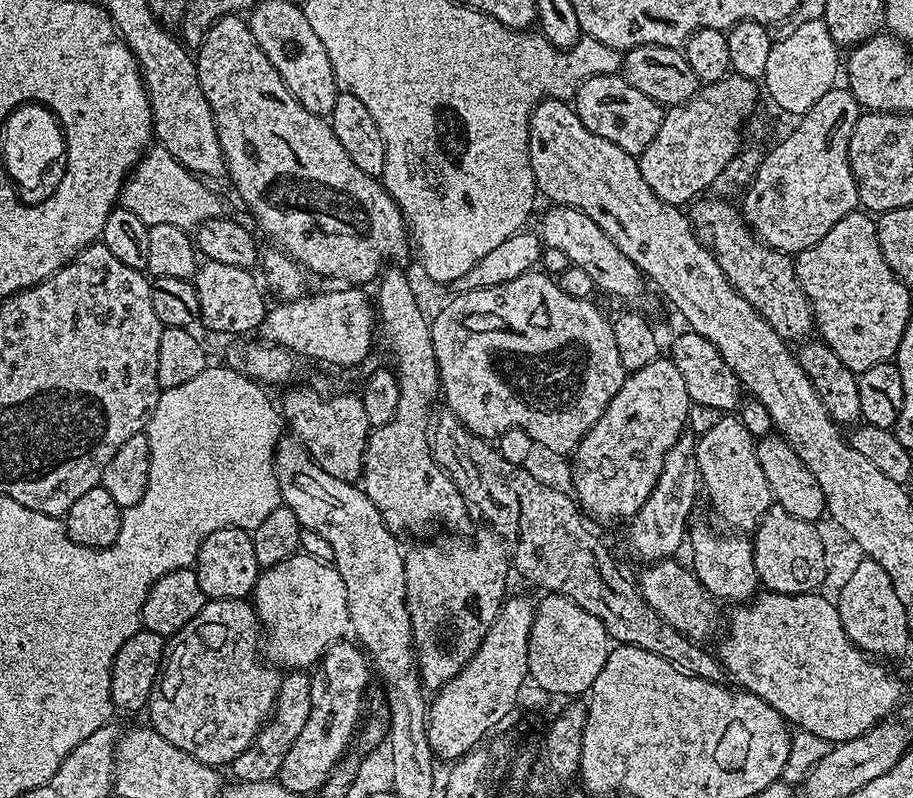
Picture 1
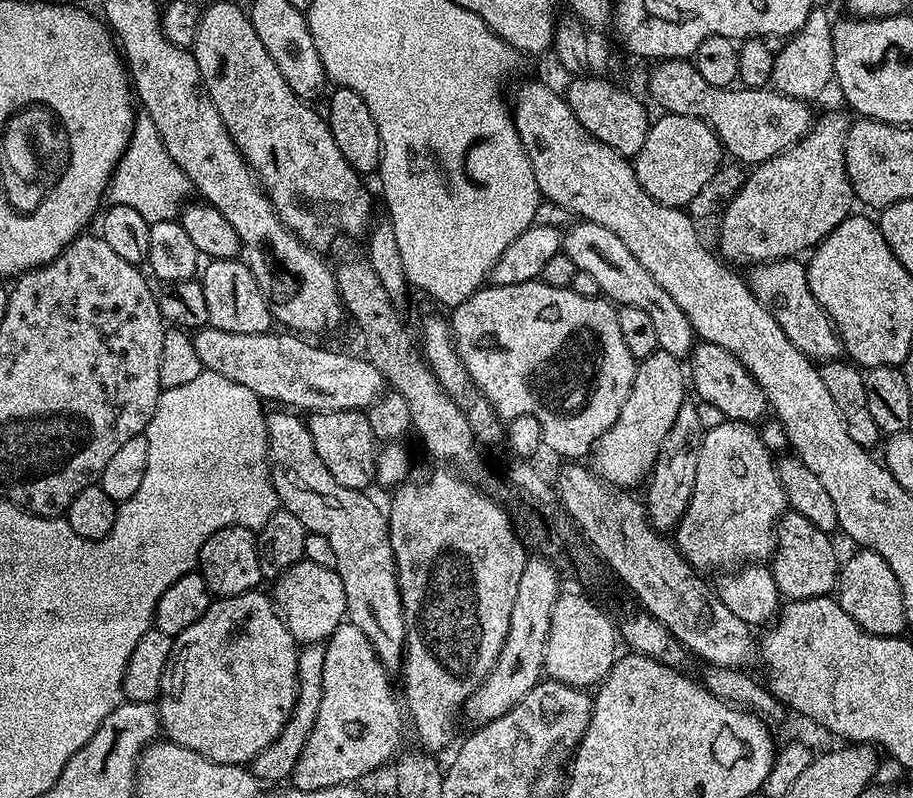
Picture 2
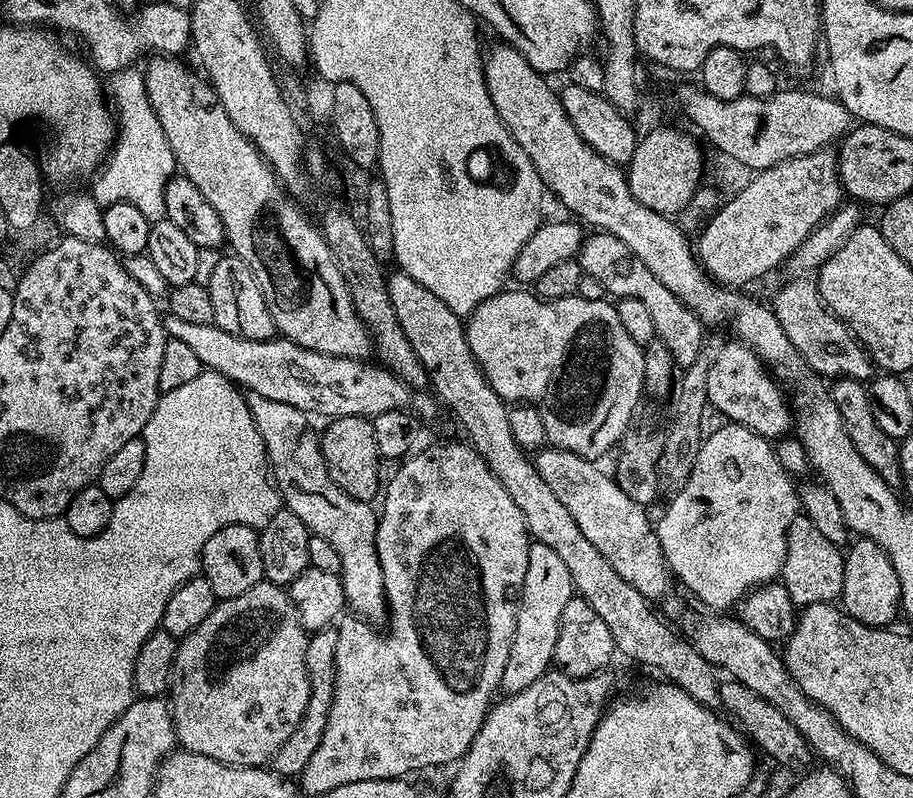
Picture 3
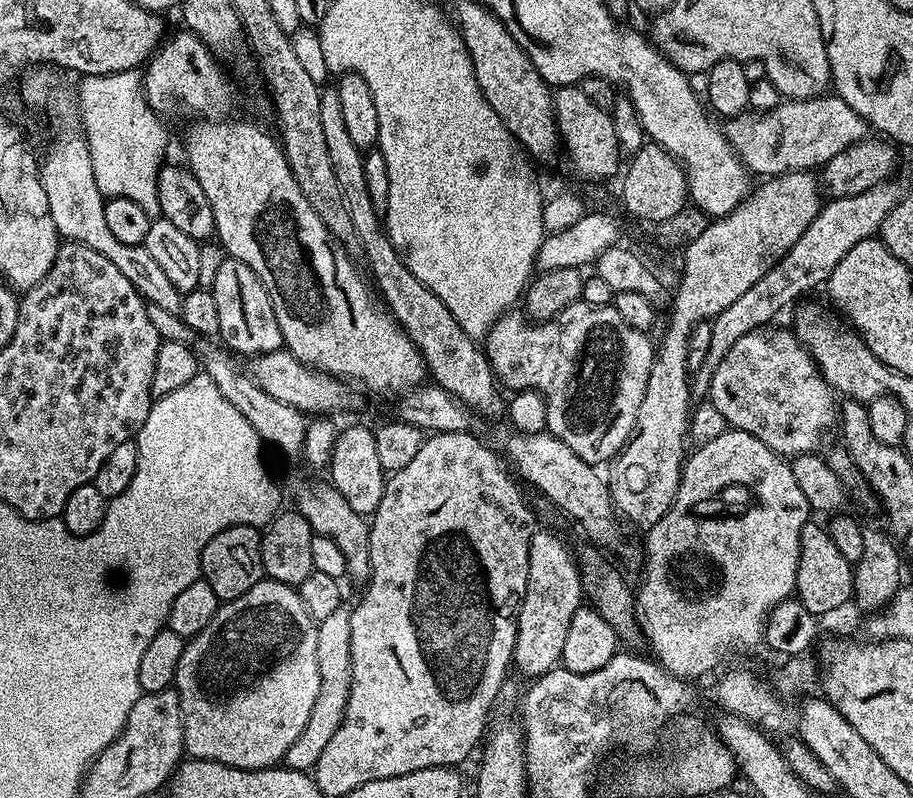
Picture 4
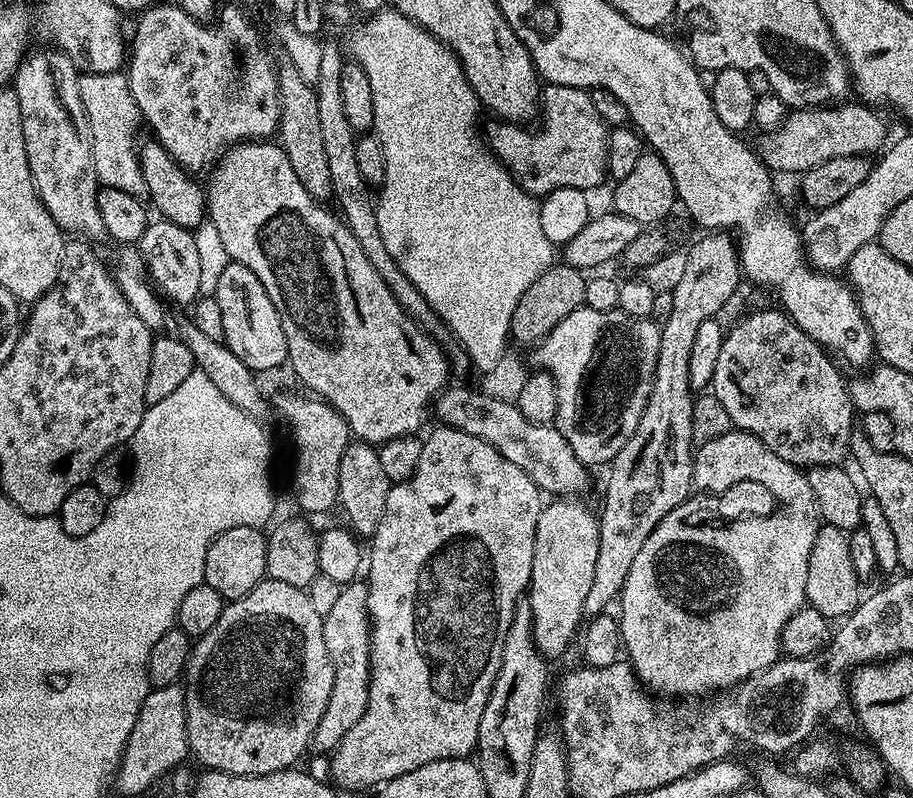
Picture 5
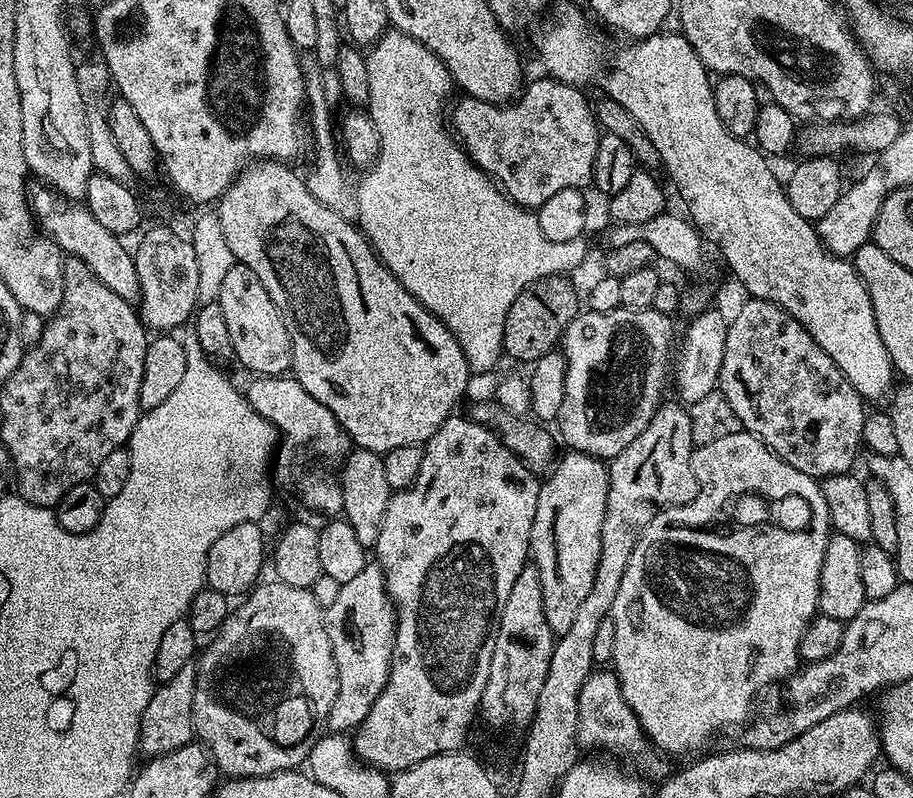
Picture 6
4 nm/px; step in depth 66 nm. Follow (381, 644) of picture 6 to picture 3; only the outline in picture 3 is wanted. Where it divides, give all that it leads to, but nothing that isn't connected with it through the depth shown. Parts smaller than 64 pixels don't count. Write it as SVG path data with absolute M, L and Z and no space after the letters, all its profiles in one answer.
M335 627L320 628L309 635L306 646L306 670L310 682L310 698L302 722L298 722L294 734L290 734L290 738L286 738L286 742L282 742L278 754L274 754L270 761L271 771L278 773L279 776L299 777L306 762L310 762L310 757L314 755L314 750L318 750L318 742L322 742L322 734L326 730L330 702L334 694L334 678L336 677L334 650L338 650L338 634Z

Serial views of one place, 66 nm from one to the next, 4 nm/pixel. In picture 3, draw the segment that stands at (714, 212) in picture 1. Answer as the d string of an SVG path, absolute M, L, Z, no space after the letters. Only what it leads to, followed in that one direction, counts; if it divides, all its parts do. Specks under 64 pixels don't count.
M792 278L787 281L776 292L776 297L770 300L770 307L775 312L782 330L786 330L786 338L794 342L794 350L807 362L808 367L815 370L817 376L821 378L843 378L845 380L859 380L868 382L873 379L874 365L872 359L868 357L868 352L860 345L856 335L834 315L828 304L822 298L820 285L812 278Z

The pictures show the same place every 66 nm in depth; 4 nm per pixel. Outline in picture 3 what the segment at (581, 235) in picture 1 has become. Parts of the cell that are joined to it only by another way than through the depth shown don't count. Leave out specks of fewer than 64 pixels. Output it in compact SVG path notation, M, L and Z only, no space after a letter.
M608 233L591 234L584 240L578 254L585 275L597 278L605 293L615 299L632 297L645 303L653 317L656 337L670 350L673 363L681 369L693 365L706 339L706 330L700 318L689 311L680 299L675 298L670 288L663 286L624 242Z

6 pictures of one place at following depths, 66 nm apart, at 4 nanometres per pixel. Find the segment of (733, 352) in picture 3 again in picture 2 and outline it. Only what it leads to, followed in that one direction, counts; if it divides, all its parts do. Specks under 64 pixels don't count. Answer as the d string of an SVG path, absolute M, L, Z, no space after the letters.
M697 343L690 353L690 388L700 395L699 399L710 406L718 406L725 418L730 420L743 420L745 422L760 422L765 419L769 411L768 400L763 390L754 382L754 378L734 358L732 352L722 350L722 346Z

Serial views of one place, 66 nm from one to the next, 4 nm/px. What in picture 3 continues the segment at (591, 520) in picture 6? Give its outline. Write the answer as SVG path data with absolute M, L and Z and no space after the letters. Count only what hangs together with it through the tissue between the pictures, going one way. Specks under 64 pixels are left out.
M533 543L528 550L526 562L526 578L522 582L522 590L516 609L516 629L510 646L510 654L506 658L504 676L500 679L500 688L511 694L526 690L538 678L553 667L558 642L558 630L562 622L567 603L574 597L570 570L550 550L550 546Z

